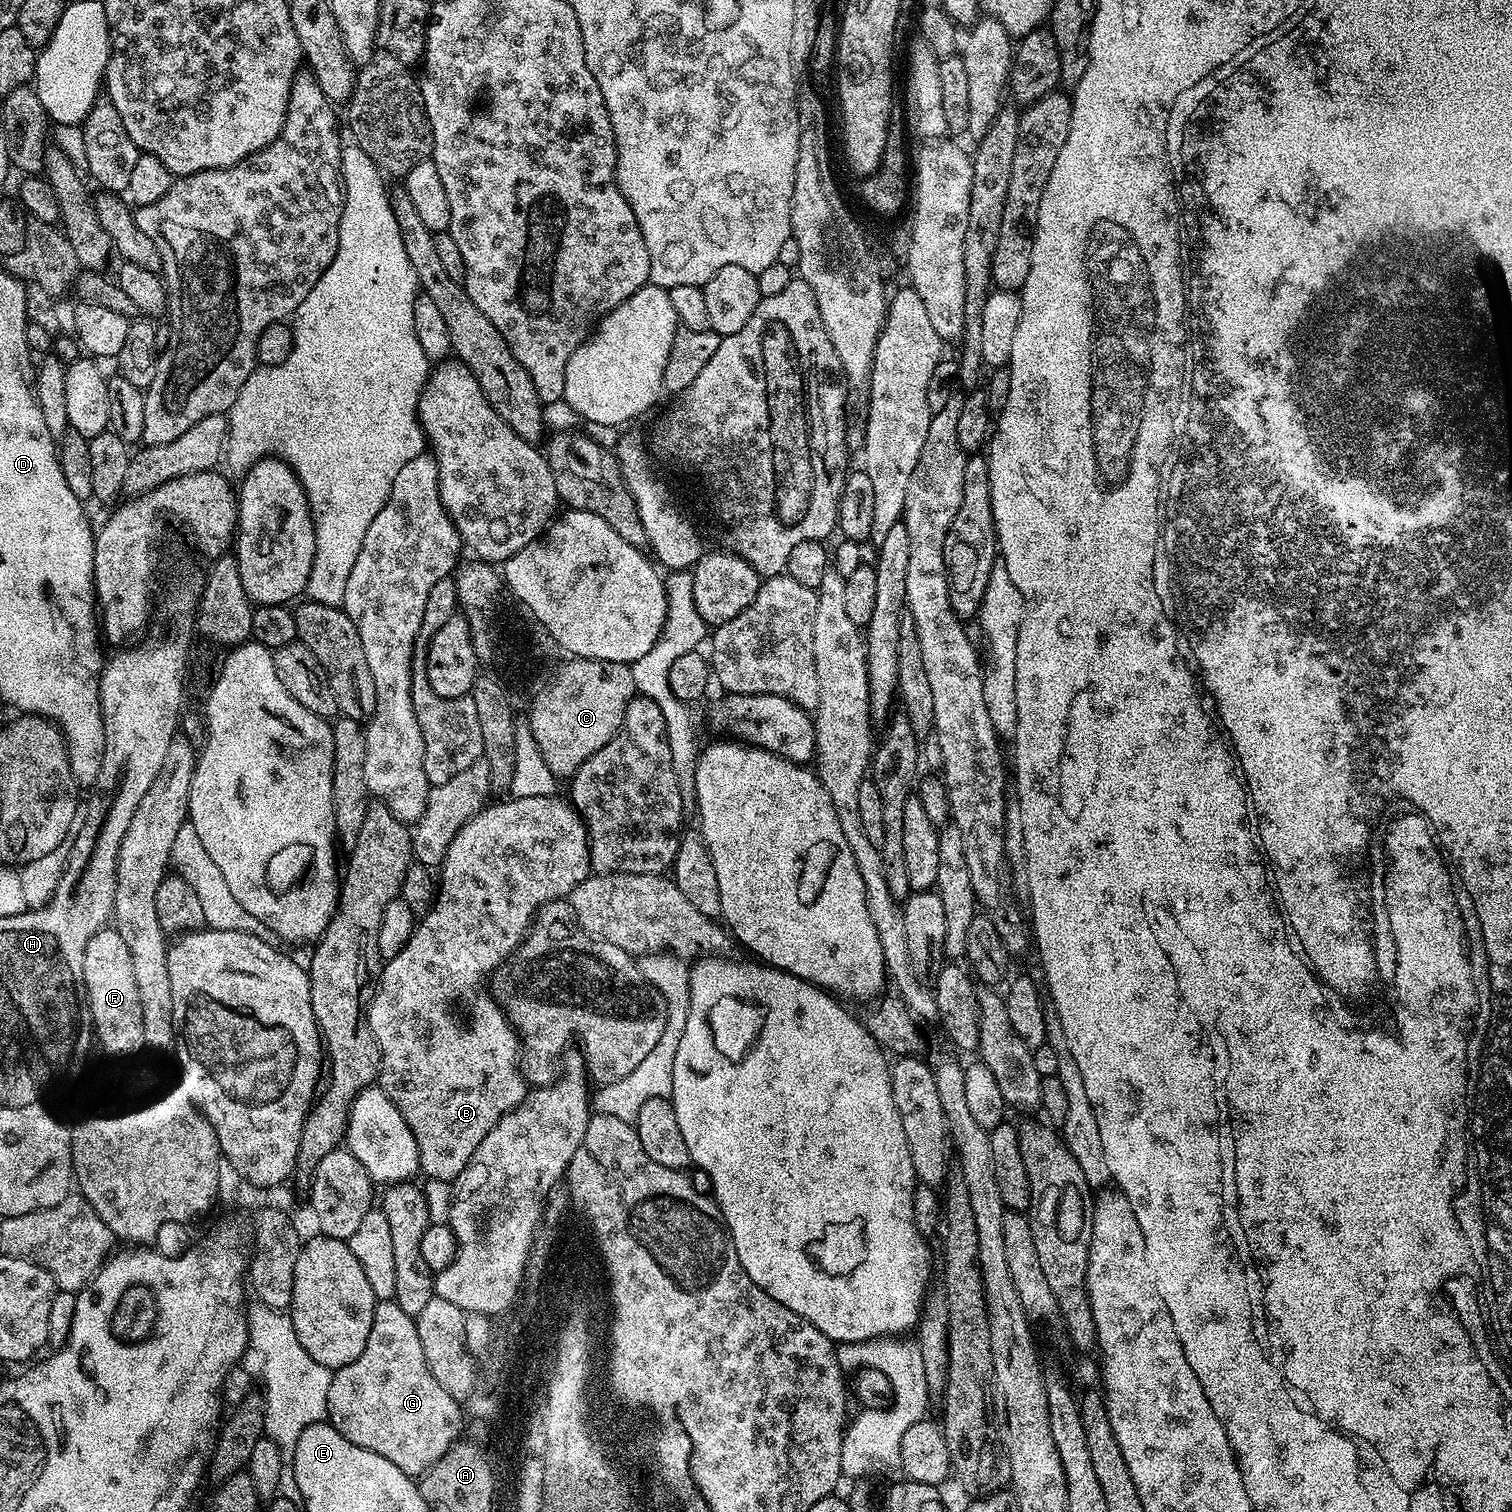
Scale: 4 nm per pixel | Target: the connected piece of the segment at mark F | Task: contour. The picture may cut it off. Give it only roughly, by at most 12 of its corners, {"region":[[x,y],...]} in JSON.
{"region":[[115,927],[86,942],[95,1043],[143,1049],[142,998]]}

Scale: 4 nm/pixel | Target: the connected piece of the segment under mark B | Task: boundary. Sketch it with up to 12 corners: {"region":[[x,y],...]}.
{"region":[[567,799],[450,842],[366,1019],[420,1172],[455,1181],[530,1085],[485,985],[590,875]]}

